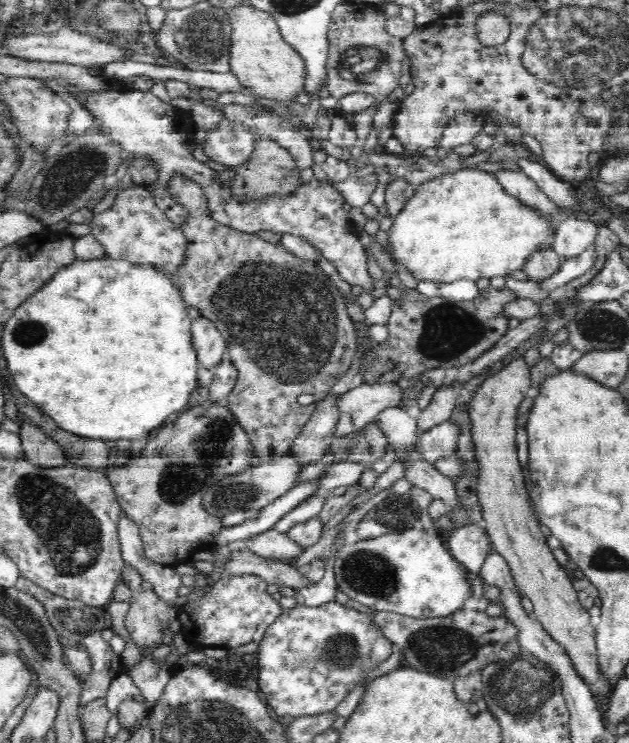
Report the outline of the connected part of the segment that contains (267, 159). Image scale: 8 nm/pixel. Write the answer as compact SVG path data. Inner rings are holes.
M253 130L253 150L251 156L241 165L233 168L235 177L228 185L230 201L234 203L250 203L266 199L286 199L295 194L302 186L300 169L296 159L287 148L280 146L268 136L258 135Z

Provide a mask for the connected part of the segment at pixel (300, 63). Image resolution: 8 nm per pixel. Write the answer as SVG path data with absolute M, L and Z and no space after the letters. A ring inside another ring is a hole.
M240 3L228 9L228 15L233 27L229 64L241 87L254 97L276 101L292 100L307 90L307 62L283 39L277 22L267 12Z

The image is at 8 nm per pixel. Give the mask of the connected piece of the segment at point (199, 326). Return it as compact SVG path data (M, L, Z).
M199 316L191 322L191 338L199 364L212 369L222 361L226 343L216 325L207 317Z

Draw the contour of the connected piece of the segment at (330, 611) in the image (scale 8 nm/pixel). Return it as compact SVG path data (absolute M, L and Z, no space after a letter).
M336 601L316 608L298 605L292 610L284 610L283 615L266 629L258 645L254 662L260 678L258 692L279 717L298 718L332 712L367 674L392 656L392 644L370 616Z

